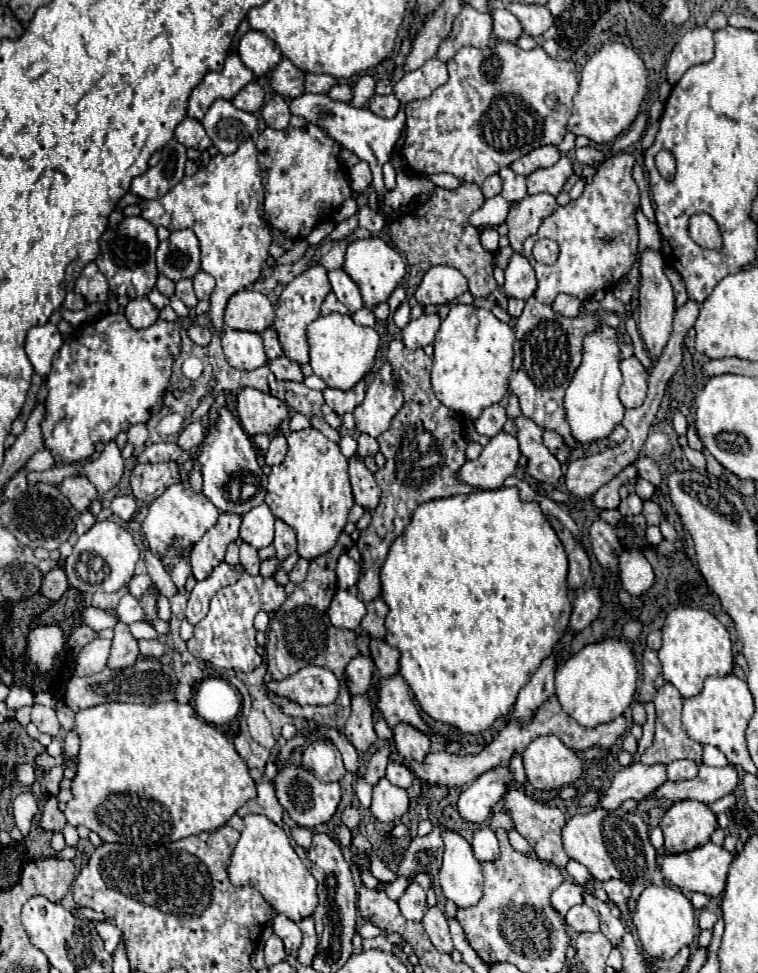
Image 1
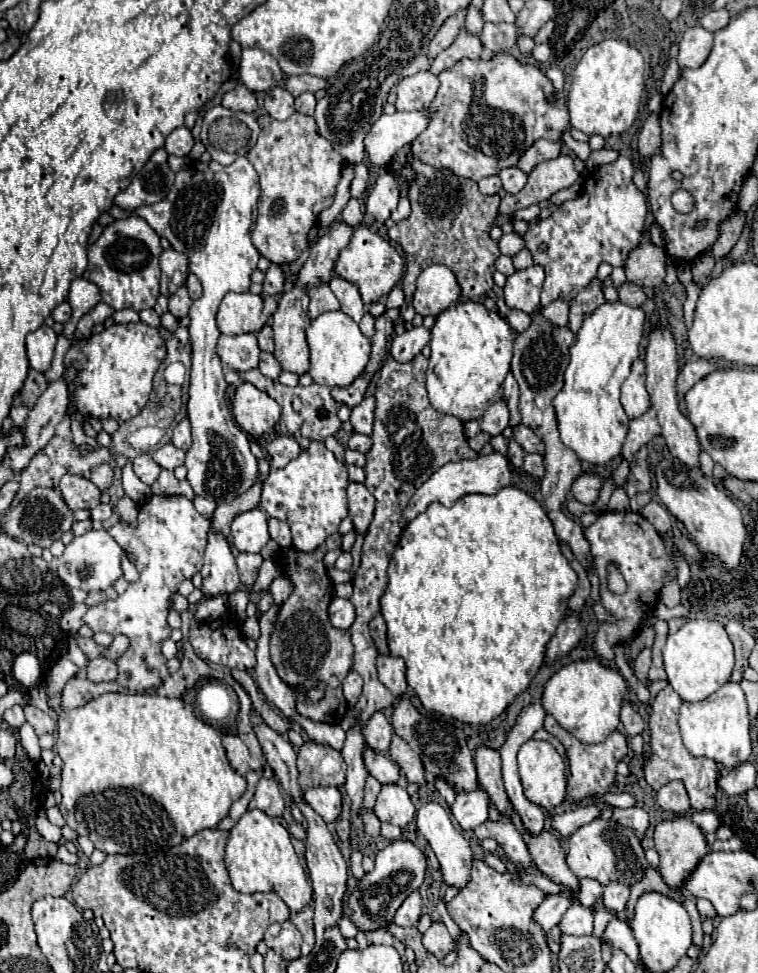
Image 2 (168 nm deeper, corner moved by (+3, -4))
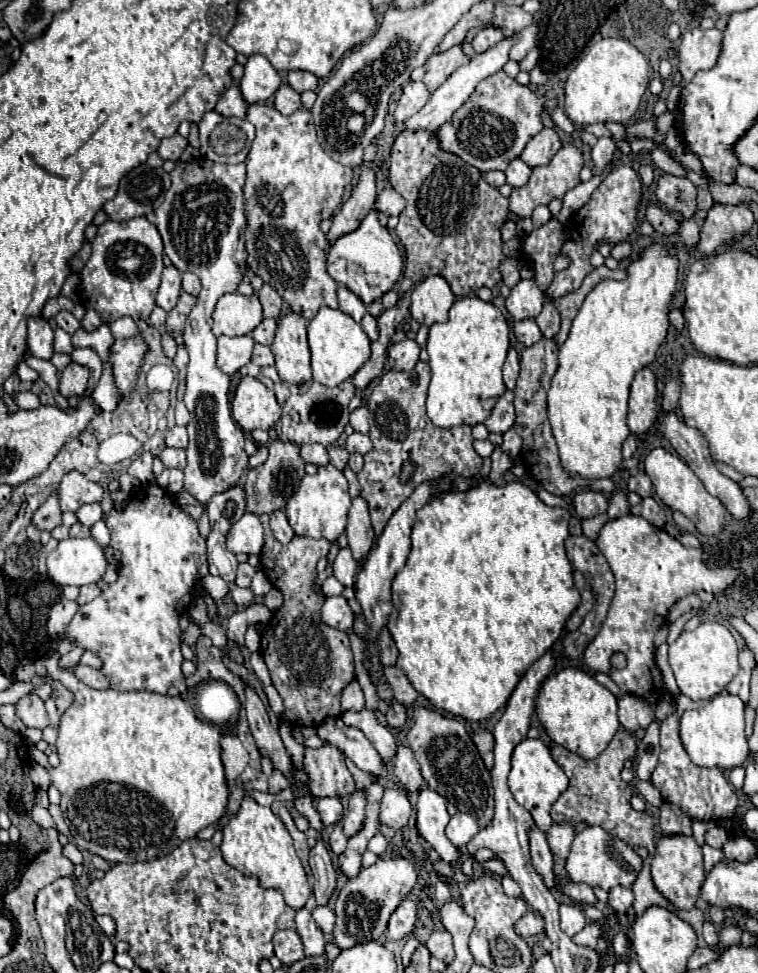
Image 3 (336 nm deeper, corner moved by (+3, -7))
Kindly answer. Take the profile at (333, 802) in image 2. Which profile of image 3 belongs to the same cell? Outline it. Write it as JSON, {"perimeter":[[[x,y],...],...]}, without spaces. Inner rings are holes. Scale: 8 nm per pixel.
{"perimeter":[[[318,798],[316,810],[320,812],[324,826],[338,824],[342,818],[342,804],[338,798]]]}

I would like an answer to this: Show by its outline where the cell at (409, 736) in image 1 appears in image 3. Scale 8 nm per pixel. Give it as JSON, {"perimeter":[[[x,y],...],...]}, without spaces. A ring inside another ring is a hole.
{"perimeter":[[[400,744],[398,750],[396,750],[396,756],[394,756],[394,774],[396,774],[396,778],[400,780],[400,784],[408,792],[420,790],[420,786],[424,784],[424,778],[420,774],[420,766],[418,766],[412,750],[408,746],[404,746],[404,744]]]}

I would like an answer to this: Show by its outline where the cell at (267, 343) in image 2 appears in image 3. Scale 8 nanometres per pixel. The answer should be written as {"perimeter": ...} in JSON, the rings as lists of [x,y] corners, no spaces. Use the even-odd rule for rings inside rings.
{"perimeter":[[[266,318],[258,328],[254,328],[252,338],[254,338],[258,344],[270,346],[270,344],[272,344],[272,340],[274,340],[274,332],[276,332],[276,320]]]}

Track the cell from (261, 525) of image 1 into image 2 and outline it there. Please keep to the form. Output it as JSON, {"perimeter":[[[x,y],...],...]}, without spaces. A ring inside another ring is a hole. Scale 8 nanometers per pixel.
{"perimeter":[[[252,509],[252,511],[238,515],[232,523],[232,529],[230,529],[232,545],[238,551],[260,553],[260,549],[270,541],[266,521],[268,519],[262,513],[262,509]]]}

